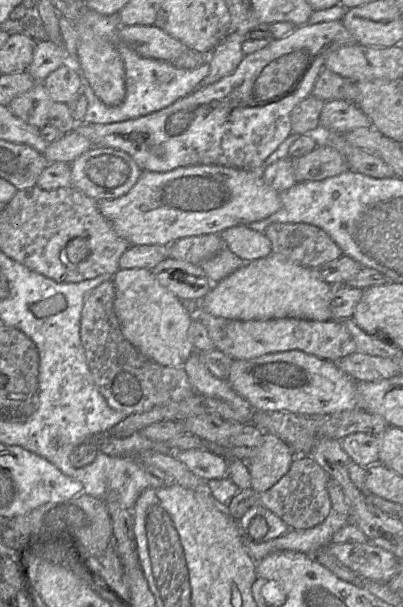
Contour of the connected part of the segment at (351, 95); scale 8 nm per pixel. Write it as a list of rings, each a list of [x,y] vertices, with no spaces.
[[[328,69],[320,72],[311,93],[324,102],[344,100],[353,104],[358,102],[359,94],[357,82],[341,77]]]

